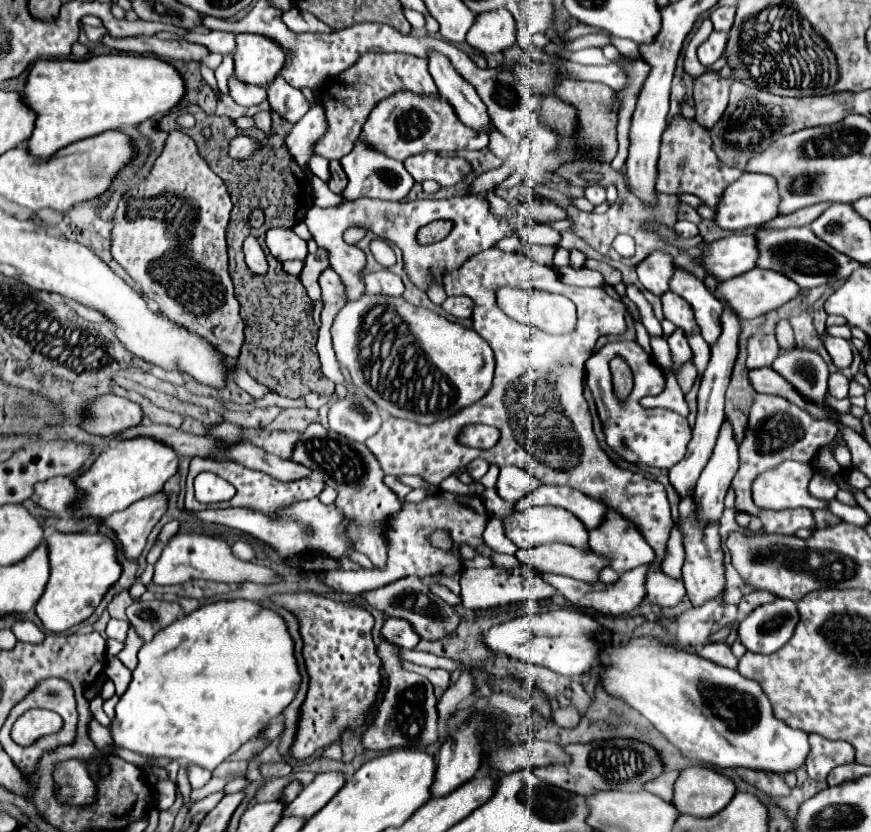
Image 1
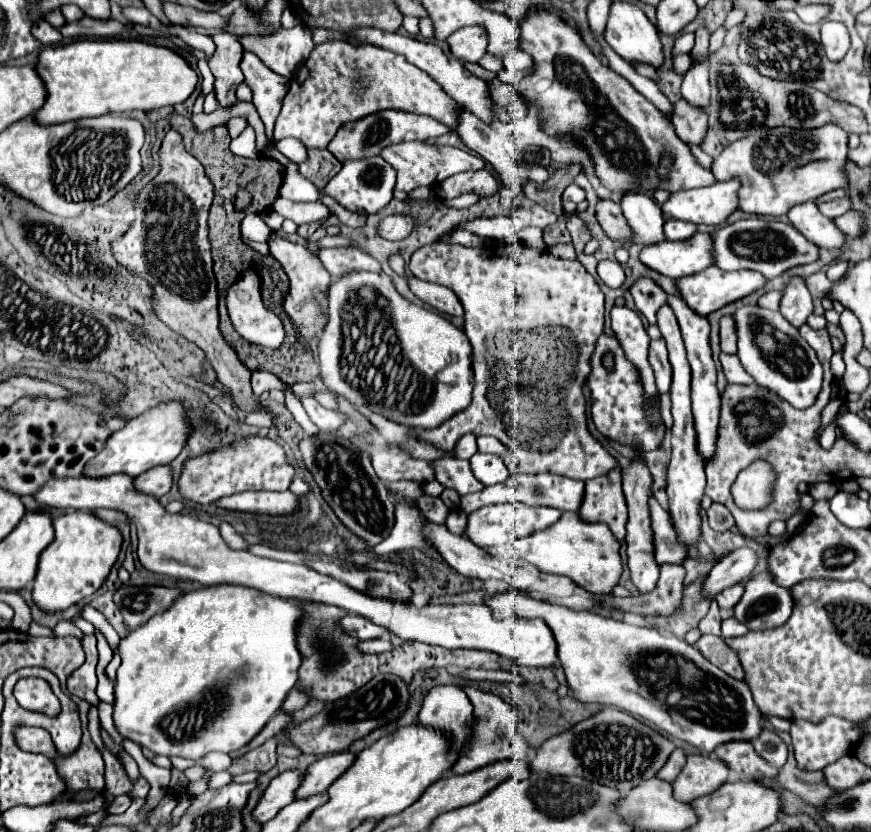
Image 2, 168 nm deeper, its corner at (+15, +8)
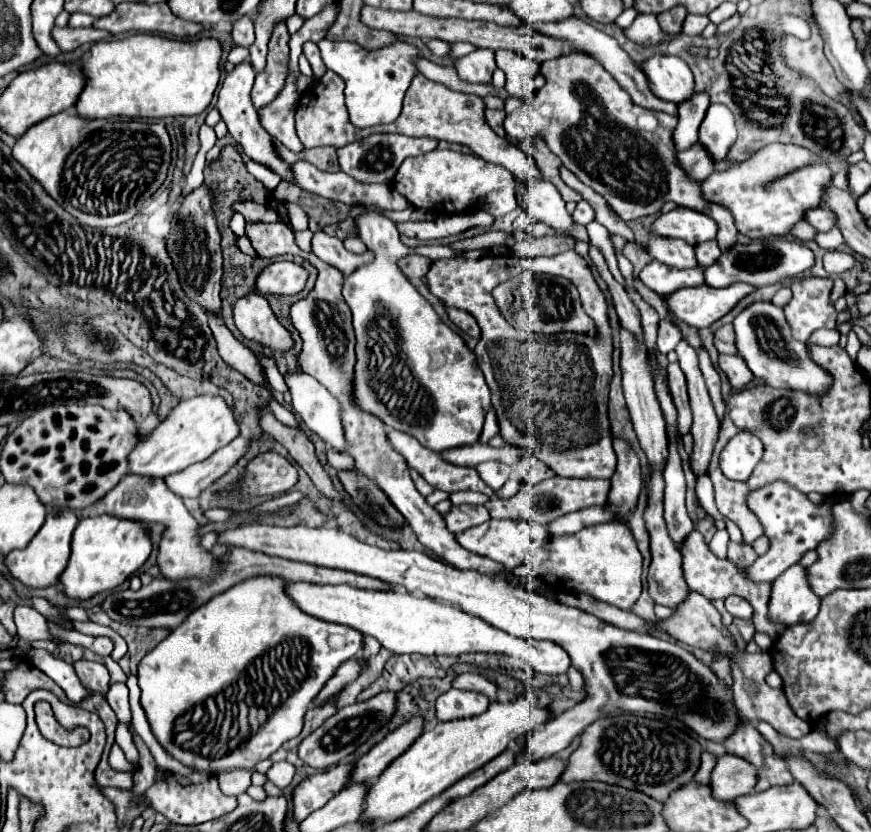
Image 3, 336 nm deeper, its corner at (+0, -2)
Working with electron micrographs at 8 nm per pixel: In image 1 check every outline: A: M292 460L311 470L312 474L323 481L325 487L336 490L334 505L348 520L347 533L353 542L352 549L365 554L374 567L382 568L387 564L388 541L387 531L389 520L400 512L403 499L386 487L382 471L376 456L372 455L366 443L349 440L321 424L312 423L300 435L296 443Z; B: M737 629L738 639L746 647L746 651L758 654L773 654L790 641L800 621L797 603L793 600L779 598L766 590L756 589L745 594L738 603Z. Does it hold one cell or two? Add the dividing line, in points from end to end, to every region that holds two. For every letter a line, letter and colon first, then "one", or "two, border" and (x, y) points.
A: one
B: two, border (777, 598), (760, 604), (750, 613), (740, 618)

